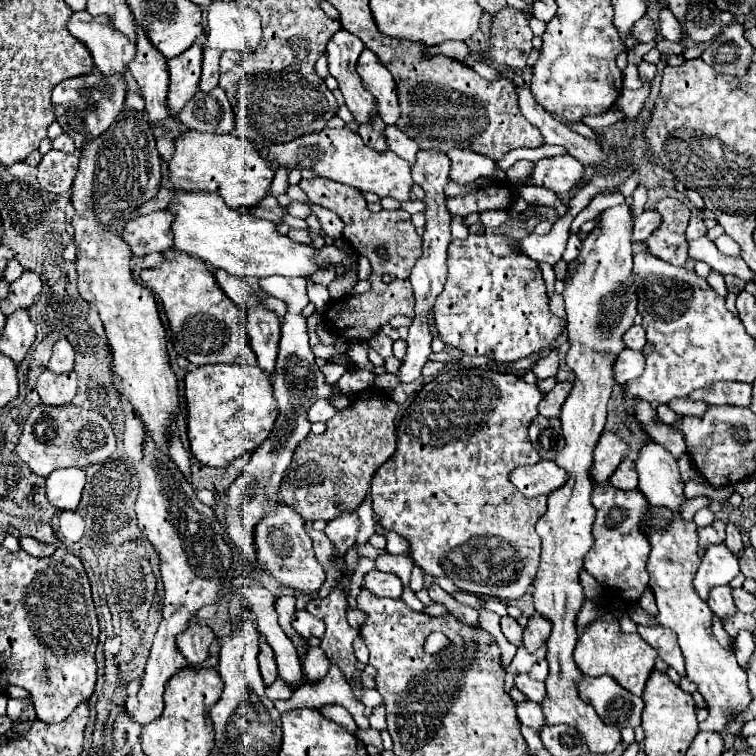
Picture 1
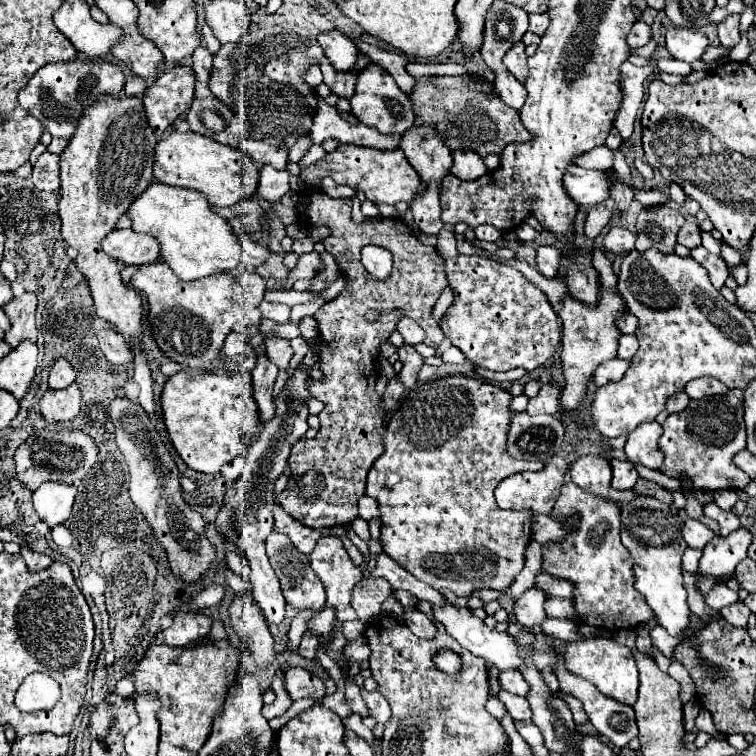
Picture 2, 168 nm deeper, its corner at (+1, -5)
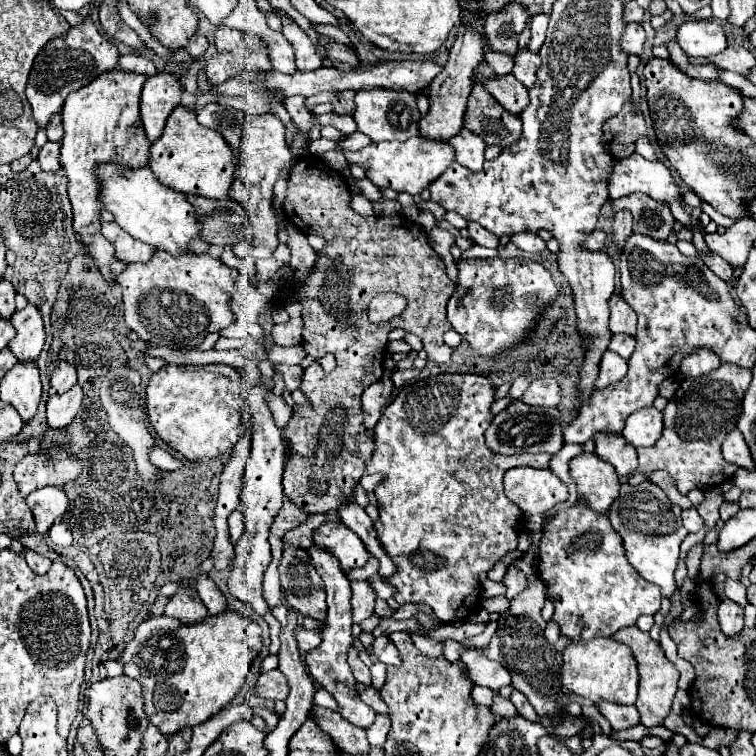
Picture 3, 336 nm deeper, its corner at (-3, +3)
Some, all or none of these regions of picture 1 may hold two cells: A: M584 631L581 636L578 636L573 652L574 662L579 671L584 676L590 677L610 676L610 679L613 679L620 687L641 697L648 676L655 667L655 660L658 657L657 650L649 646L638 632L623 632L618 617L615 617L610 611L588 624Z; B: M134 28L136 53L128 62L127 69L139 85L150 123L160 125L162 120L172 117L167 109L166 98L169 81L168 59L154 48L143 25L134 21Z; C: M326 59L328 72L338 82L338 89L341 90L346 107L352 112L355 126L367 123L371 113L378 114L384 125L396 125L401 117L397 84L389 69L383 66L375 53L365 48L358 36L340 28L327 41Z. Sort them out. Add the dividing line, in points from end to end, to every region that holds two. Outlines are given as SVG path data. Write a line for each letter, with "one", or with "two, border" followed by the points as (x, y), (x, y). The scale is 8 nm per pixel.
A: one
B: one
C: two, border (364, 47), (357, 58), (355, 69), (360, 77), (362, 86), (371, 95), (376, 112)

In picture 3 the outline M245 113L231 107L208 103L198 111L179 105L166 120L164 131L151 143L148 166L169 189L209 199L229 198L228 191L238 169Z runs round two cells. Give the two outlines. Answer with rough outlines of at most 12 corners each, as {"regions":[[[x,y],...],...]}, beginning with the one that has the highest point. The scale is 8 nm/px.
{"regions":[[[208,103],[197,121],[218,132],[236,158],[245,118],[242,111]],[[191,105],[171,111],[148,166],[169,189],[218,200],[238,169]]]}

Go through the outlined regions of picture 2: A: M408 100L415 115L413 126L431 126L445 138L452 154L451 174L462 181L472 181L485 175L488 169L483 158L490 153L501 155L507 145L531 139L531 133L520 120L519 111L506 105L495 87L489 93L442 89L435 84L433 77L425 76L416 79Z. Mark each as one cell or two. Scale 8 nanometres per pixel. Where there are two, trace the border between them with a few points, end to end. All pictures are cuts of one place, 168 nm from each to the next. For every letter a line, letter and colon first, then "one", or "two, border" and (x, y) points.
A: two, border (451, 151), (454, 149), (469, 149), (482, 158)

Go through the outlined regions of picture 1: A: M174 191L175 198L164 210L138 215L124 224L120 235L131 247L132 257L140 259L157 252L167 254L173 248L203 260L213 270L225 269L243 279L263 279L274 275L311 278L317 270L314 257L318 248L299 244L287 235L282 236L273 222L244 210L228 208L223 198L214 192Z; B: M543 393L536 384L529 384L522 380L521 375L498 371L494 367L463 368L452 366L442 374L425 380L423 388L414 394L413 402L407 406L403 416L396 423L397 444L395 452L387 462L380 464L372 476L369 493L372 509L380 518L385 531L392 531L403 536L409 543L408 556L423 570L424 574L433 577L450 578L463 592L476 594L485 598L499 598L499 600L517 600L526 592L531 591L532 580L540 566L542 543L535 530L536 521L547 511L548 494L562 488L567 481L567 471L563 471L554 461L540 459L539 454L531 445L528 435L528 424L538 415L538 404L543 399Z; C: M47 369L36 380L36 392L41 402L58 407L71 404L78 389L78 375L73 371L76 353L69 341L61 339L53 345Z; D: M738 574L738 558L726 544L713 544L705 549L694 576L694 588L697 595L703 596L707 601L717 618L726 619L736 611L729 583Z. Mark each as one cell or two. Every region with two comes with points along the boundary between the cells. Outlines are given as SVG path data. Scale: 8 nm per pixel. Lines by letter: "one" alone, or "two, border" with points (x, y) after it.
A: two, border (164, 210), (168, 211), (171, 215), (172, 247)
B: two, border (540, 459), (517, 467), (509, 475), (509, 481), (524, 497), (542, 494), (545, 497)
C: two, border (47, 369), (55, 374), (72, 371)
D: two, border (728, 585), (716, 585), (708, 593), (706, 600)

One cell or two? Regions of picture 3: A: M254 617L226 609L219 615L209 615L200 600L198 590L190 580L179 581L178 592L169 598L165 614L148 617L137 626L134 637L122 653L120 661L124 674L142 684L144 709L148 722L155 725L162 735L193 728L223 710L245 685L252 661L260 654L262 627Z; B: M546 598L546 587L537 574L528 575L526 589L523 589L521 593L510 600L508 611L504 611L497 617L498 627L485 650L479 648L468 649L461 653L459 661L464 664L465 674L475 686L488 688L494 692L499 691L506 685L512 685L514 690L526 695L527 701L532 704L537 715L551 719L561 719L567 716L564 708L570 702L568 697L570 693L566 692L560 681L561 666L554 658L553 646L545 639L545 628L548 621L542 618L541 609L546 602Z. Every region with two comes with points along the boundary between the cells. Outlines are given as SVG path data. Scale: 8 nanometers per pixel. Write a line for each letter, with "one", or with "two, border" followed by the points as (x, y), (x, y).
A: two, border (165, 614), (187, 624), (208, 616)
B: two, border (484, 651), (490, 659), (497, 660), (508, 671), (511, 684)

